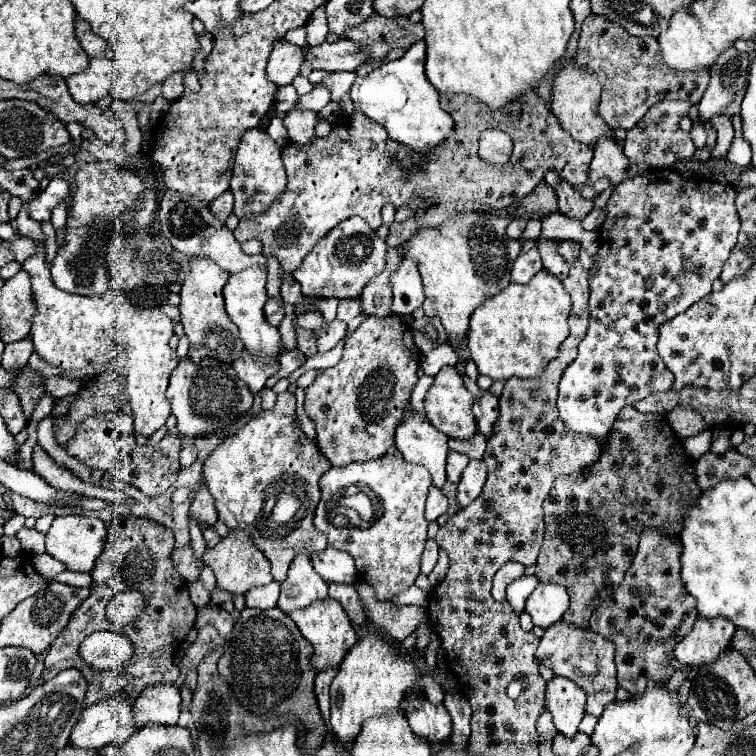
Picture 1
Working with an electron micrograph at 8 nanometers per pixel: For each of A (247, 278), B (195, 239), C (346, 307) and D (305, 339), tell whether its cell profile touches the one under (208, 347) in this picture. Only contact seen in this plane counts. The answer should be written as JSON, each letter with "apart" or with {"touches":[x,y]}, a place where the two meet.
{"A":{"touches":[228,316]},"B":{"touches":[212,261]},"C":"apart","D":"apart"}

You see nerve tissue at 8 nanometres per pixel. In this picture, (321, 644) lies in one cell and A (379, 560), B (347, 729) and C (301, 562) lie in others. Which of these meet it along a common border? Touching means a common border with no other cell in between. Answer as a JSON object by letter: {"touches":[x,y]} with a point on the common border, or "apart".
{"A":"apart","B":{"touches":[347,653]},"C":{"touches":[309,604]}}

